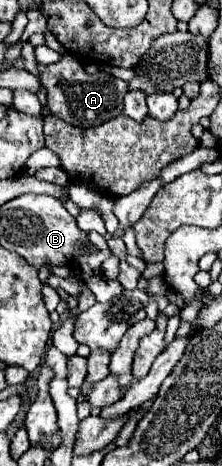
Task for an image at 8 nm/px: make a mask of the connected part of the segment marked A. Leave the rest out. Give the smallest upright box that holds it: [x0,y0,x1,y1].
[39,53,127,127]

